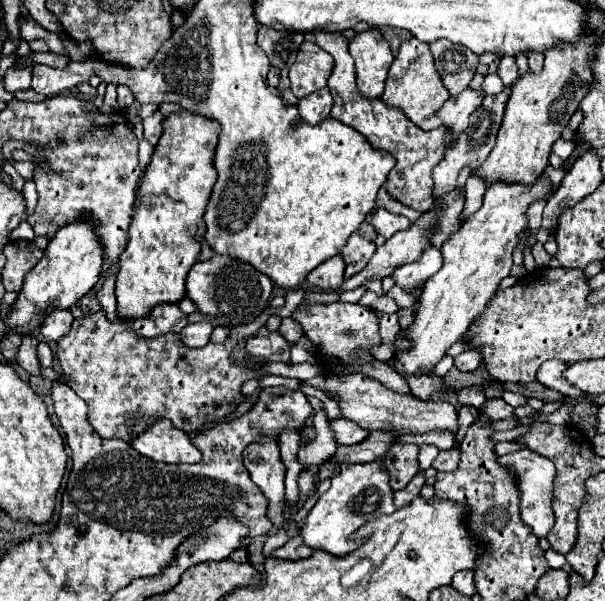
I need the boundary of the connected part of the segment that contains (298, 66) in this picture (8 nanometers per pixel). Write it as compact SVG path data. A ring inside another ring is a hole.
M305 42L297 54L297 60L289 68L291 92L297 98L305 98L319 88L325 88L333 70L333 56L319 48L315 42Z

